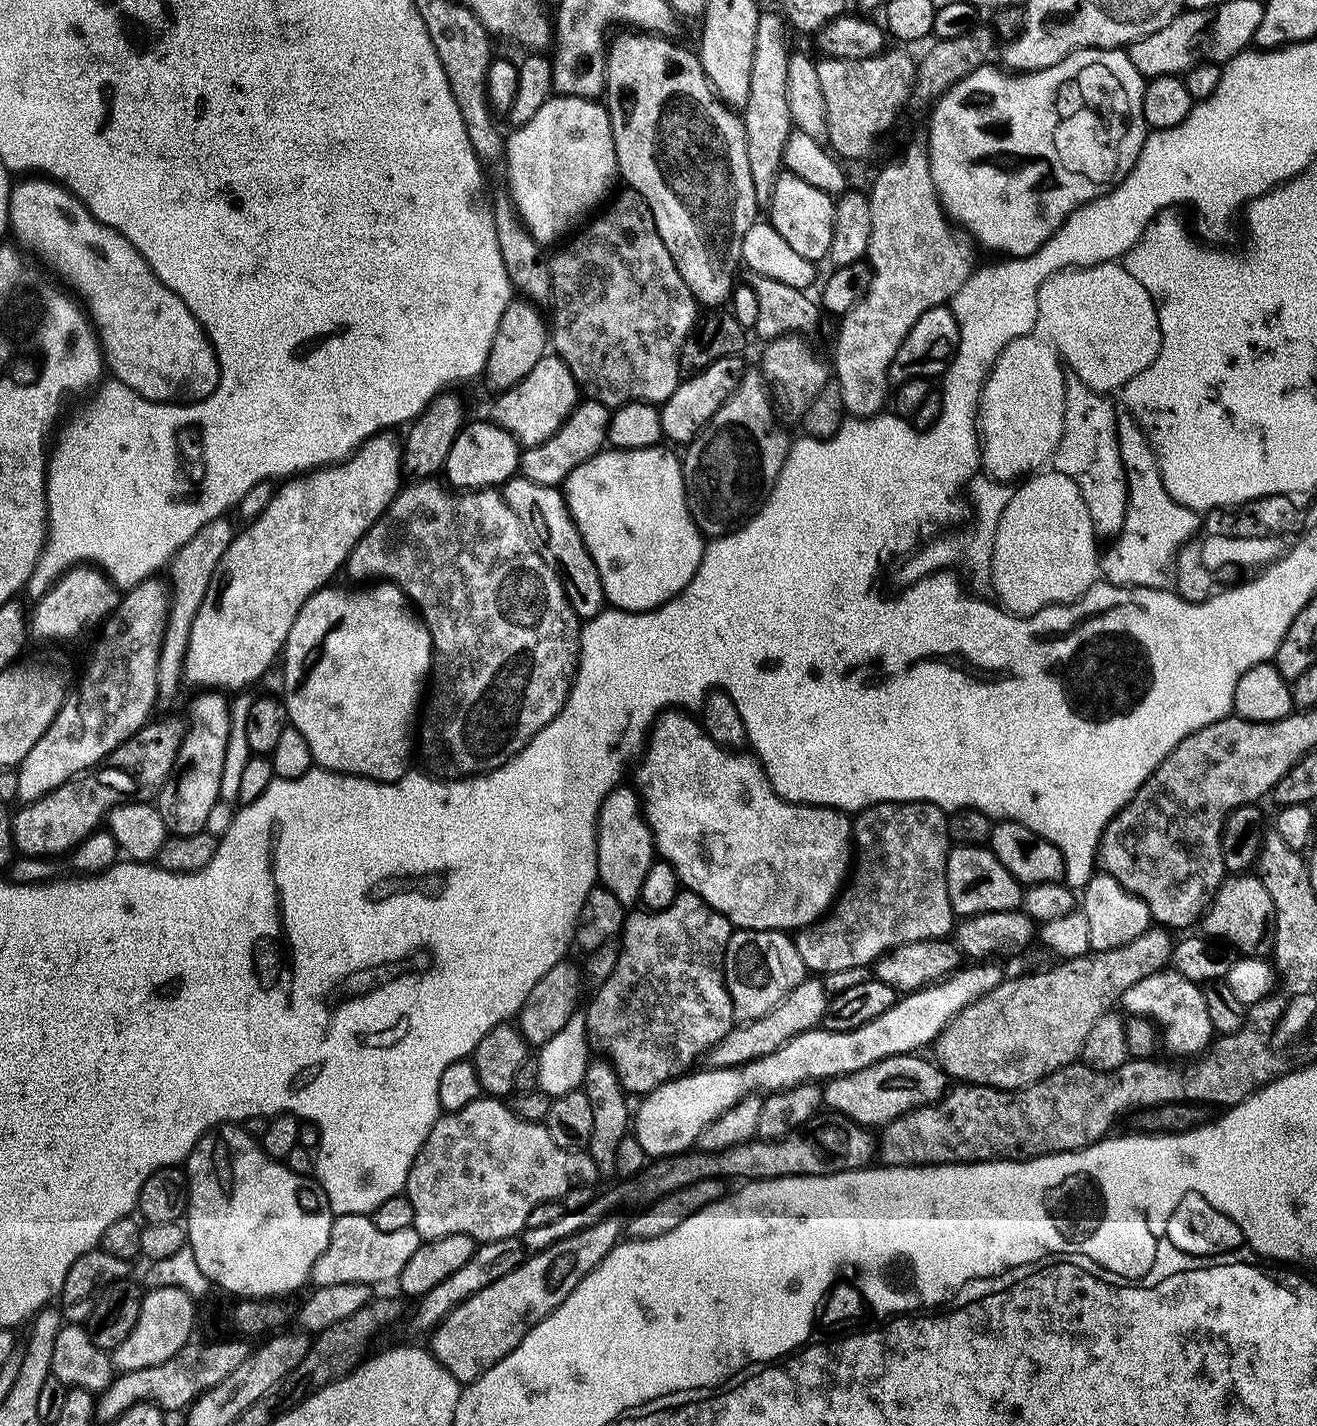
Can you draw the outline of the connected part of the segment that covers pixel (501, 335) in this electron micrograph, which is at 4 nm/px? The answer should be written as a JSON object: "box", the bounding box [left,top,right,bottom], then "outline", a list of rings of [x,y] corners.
{"box":[482,298,550,394],"outline":[[[514,298],[502,310],[502,319],[498,321],[498,330],[494,334],[494,342],[490,346],[490,354],[486,358],[486,366],[482,373],[493,393],[499,394],[522,382],[526,374],[537,365],[550,348],[550,324],[539,312],[537,305],[527,298]]]}

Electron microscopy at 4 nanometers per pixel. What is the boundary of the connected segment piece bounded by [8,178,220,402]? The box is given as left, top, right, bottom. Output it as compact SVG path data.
M24 178L13 183L8 227L29 253L35 254L83 303L99 335L107 371L143 400L195 402L205 400L218 386L220 367L208 335L190 314L186 302L150 270L146 258L118 230L98 222L83 202L62 184L47 178Z

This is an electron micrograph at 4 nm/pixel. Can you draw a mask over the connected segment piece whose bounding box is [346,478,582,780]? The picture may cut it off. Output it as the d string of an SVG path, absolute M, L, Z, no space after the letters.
M436 478L401 487L396 497L389 502L388 509L376 519L374 526L370 526L370 530L366 530L364 537L354 546L354 550L348 556L346 572L349 572L356 582L397 584L428 627L432 639L432 670L426 703L422 708L422 719L418 724L418 756L424 759L423 767L433 777L442 780L463 780L501 768L530 743L534 734L538 734L538 730L545 728L564 709L568 694L572 691L572 681L576 678L580 659L582 621L568 601L562 582L556 577L556 571L546 566L544 559L536 553L522 522L518 522L518 514L510 510L510 506L496 488L449 490Z

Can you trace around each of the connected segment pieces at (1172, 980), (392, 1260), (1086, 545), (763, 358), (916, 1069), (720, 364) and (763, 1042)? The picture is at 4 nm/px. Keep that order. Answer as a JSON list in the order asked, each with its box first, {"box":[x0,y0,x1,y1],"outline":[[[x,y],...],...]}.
[{"box":[1118,970,1214,1057],"outline":[[[1165,970],[1150,974],[1150,978],[1142,978],[1142,982],[1130,986],[1120,995],[1118,1004],[1125,1013],[1150,1017],[1160,1030],[1163,1047],[1176,1056],[1199,1057],[1214,1039],[1204,988],[1186,979],[1181,972]]]},{"box":[311,1214,421,1288],"outline":[[[368,1214],[336,1216],[332,1222],[330,1242],[312,1268],[311,1283],[316,1288],[321,1288],[322,1286],[334,1286],[335,1284],[375,1286],[375,1284],[384,1284],[387,1280],[395,1281],[399,1277],[402,1266],[406,1266],[406,1262],[414,1255],[414,1250],[418,1250],[421,1242],[420,1235],[416,1233],[416,1229],[413,1227],[406,1230],[394,1230],[394,1234],[390,1234],[387,1230],[378,1230],[378,1226],[374,1226],[371,1215]]]},{"box":[991,470,1100,616],"outline":[[[1044,470],[1027,477],[1006,504],[991,552],[991,589],[1005,611],[1033,616],[1059,603],[1084,596],[1100,576],[1098,535],[1084,496],[1064,473]]]},{"box":[758,334,830,421],"outline":[[[800,334],[780,336],[763,345],[764,353],[760,356],[758,371],[768,386],[772,397],[772,406],[785,421],[799,421],[805,410],[818,398],[818,390],[826,386],[830,379],[830,364],[823,360]]]},{"box":[823,1054,950,1130],"outline":[[[909,1054],[907,1056],[891,1056],[882,1058],[870,1066],[866,1066],[857,1072],[851,1072],[848,1076],[833,1076],[823,1085],[824,1102],[823,1107],[831,1110],[835,1115],[844,1116],[855,1124],[862,1124],[869,1130],[879,1129],[888,1124],[894,1118],[905,1116],[911,1108],[921,1108],[927,1104],[935,1104],[941,1100],[944,1093],[950,1087],[949,1077],[944,1075],[939,1064],[931,1059],[923,1060],[923,1055]]]},{"box":[659,356,746,446],"outline":[[[740,356],[718,358],[718,362],[710,362],[701,372],[693,372],[681,379],[680,385],[659,405],[662,418],[662,437],[665,441],[673,440],[676,444],[687,446],[696,439],[696,433],[707,424],[710,417],[718,411],[738,390],[738,382],[744,376],[746,365]]]},{"box":[707,979,830,1069],"outline":[[[804,979],[801,984],[794,986],[794,990],[786,993],[782,1002],[775,1004],[762,1018],[740,1022],[732,1027],[726,1038],[722,1038],[722,1042],[718,1042],[707,1052],[707,1067],[709,1069],[743,1068],[745,1064],[754,1062],[758,1058],[766,1058],[774,1054],[774,1050],[786,1046],[790,1038],[803,1032],[811,1032],[817,1027],[824,1019],[829,999],[830,993],[824,987],[823,979]]]}]

